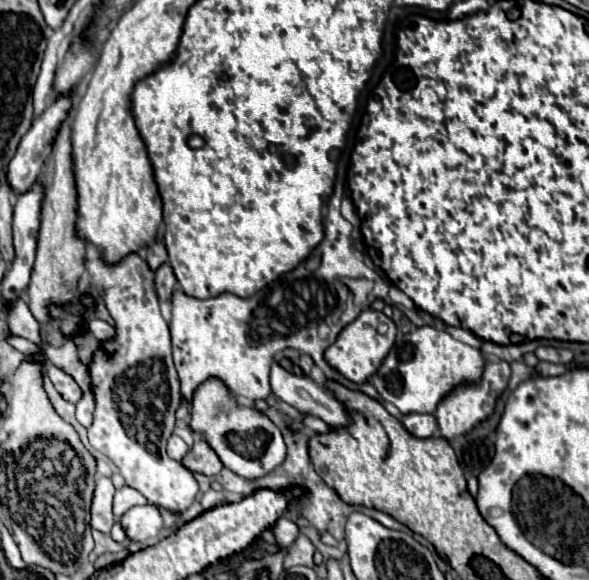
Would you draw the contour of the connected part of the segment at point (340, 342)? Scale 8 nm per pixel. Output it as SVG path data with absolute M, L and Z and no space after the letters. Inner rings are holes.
M363 310L357 320L353 320L349 326L343 328L343 332L337 336L335 344L331 344L325 352L325 360L335 368L339 370L345 378L349 378L351 382L365 382L369 380L377 368L381 366L385 354L391 350L393 342L395 342L395 336L397 336L397 326L391 318L387 318L383 312L377 312L377 310ZM379 324L387 324L387 334L379 334Z

